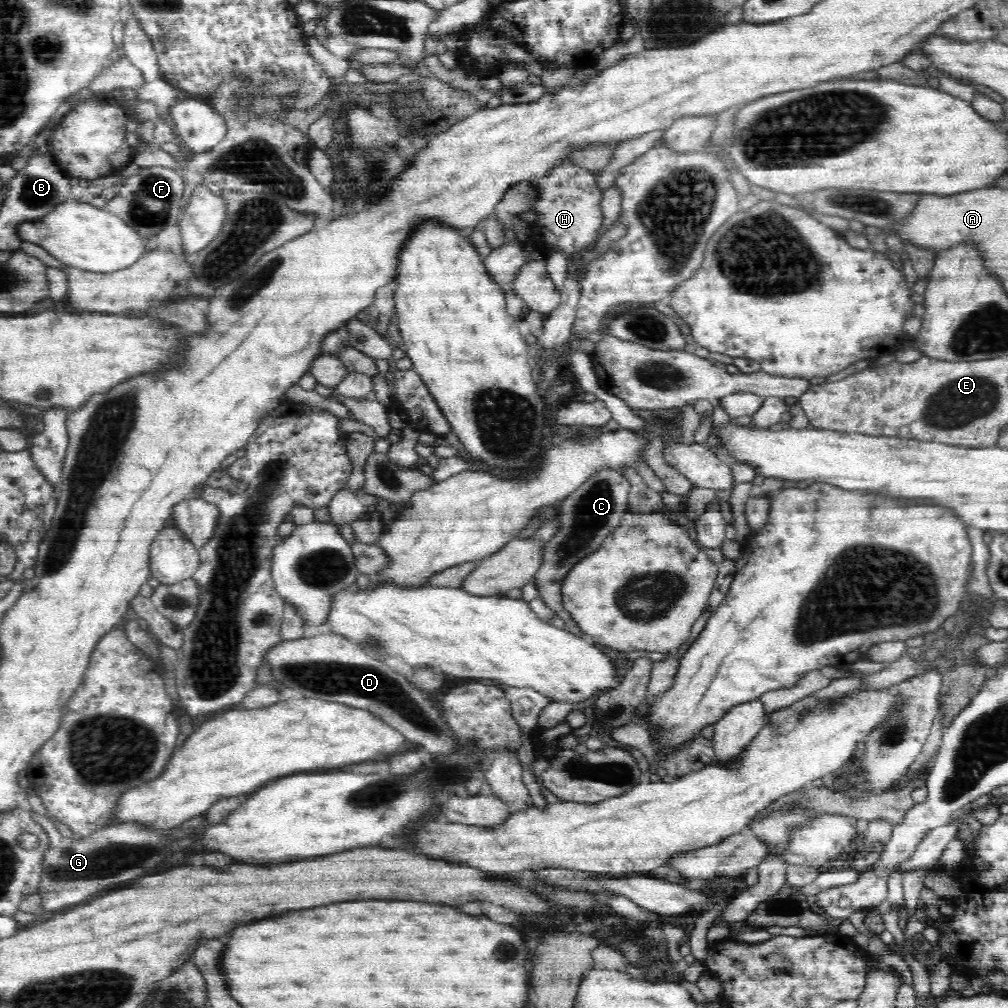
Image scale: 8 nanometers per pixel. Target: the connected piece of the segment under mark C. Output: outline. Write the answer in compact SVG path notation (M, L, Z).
M606 468L578 486L562 502L558 502L556 520L561 522L559 531L548 542L542 544L542 564L536 572L535 582L542 601L564 621L565 628L578 638L583 632L564 609L562 602L561 584L570 572L570 569L586 556L597 551L602 546L602 541L622 522L623 514L627 513L629 503L630 481L618 470Z

